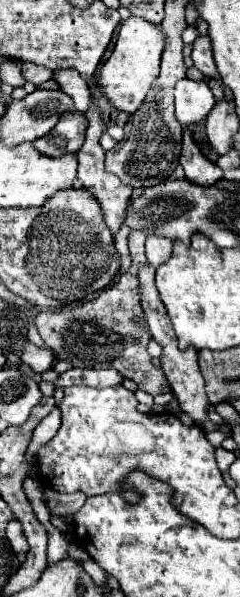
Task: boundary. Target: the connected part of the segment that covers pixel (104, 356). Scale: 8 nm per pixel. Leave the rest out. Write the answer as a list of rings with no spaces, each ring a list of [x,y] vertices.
[[[131,231],[129,233],[129,253],[131,253],[131,267],[127,273],[119,275],[119,279],[101,291],[97,299],[85,301],[75,307],[63,307],[61,311],[53,313],[39,313],[35,319],[37,331],[43,341],[57,353],[59,359],[69,361],[73,367],[87,367],[87,369],[117,369],[121,375],[133,379],[141,391],[151,393],[153,397],[159,393],[171,393],[171,387],[165,379],[163,369],[153,367],[147,347],[139,347],[137,355],[137,339],[151,339],[139,325],[133,323],[133,317],[143,319],[143,309],[139,303],[137,291],[137,269],[145,263],[145,233]]]

